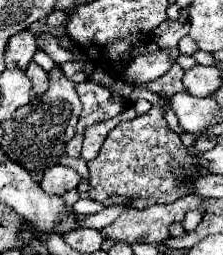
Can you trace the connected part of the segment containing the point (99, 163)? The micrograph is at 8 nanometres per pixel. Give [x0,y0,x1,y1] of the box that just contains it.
[89,98,199,208]

